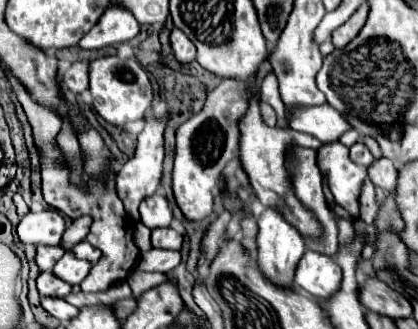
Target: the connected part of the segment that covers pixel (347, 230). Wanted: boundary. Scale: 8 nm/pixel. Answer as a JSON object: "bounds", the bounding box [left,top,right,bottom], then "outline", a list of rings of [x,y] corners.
{"bounds":[337,217,355,245],"outline":[[[337,217],[337,221],[339,221],[339,243],[341,245],[347,245],[349,241],[353,241],[353,237],[355,237],[355,231],[353,231],[353,225],[349,225],[345,219],[341,219],[341,217]]]}

